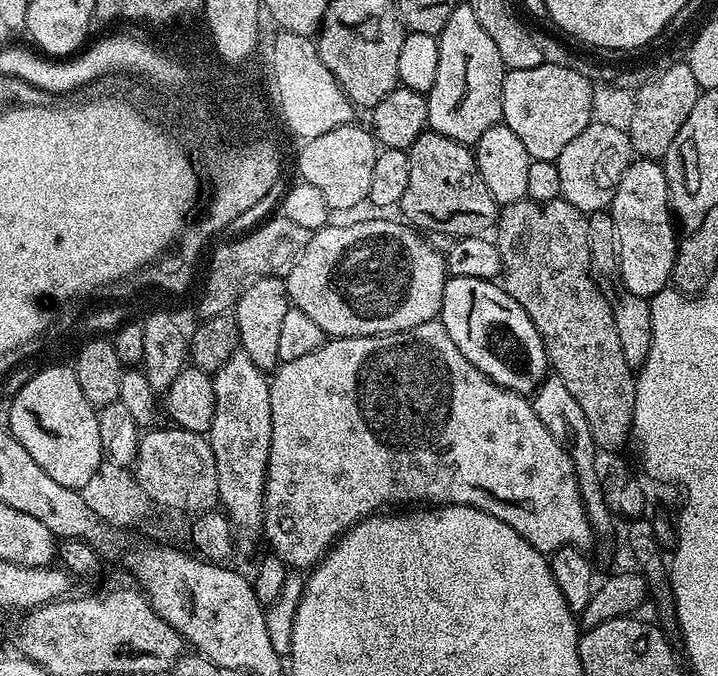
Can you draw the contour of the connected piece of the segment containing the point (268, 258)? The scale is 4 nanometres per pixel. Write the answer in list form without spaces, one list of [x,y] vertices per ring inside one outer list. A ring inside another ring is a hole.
[[[283,214],[265,219],[254,236],[249,236],[247,240],[216,253],[215,263],[212,265],[212,277],[208,281],[208,295],[204,298],[203,308],[198,312],[207,316],[211,312],[219,312],[228,304],[235,307],[241,285],[244,281],[251,280],[253,276],[286,278],[290,270],[294,270],[294,262],[302,258],[302,250],[306,250],[311,237],[312,233],[306,230],[306,226],[297,226]]]

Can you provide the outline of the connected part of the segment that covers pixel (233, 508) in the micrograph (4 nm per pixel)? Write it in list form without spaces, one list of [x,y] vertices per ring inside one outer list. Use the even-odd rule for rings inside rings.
[[[242,350],[226,360],[212,376],[214,421],[207,437],[214,451],[218,475],[218,502],[233,527],[237,543],[251,544],[254,534],[263,529],[265,476],[272,437],[269,379]]]

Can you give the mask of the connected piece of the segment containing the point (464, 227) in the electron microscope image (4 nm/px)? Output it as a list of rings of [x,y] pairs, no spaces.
[[[426,130],[406,151],[410,158],[410,178],[398,208],[404,211],[403,219],[411,227],[428,234],[441,231],[459,238],[487,233],[495,225],[498,205],[490,190],[486,190],[486,182],[482,182],[475,151],[469,145]]]

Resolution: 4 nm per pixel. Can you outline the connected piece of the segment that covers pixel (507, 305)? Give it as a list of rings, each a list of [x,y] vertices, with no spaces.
[[[461,276],[445,279],[438,319],[446,334],[450,334],[454,346],[458,346],[462,354],[466,354],[466,362],[473,364],[483,376],[490,378],[498,386],[509,388],[512,392],[532,394],[539,388],[545,376],[549,375],[548,355],[534,322],[530,322],[530,314],[526,314],[526,310],[522,310],[522,306],[518,306],[518,302],[510,298],[510,294],[499,283]]]

